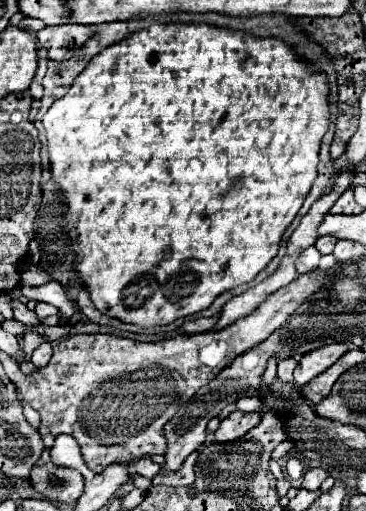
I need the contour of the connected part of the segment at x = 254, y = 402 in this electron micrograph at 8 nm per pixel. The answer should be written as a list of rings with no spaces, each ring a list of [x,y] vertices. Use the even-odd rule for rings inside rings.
[[[245,396],[245,398],[239,398],[235,404],[237,404],[237,410],[243,410],[243,412],[259,412],[259,414],[265,412],[259,396]]]

